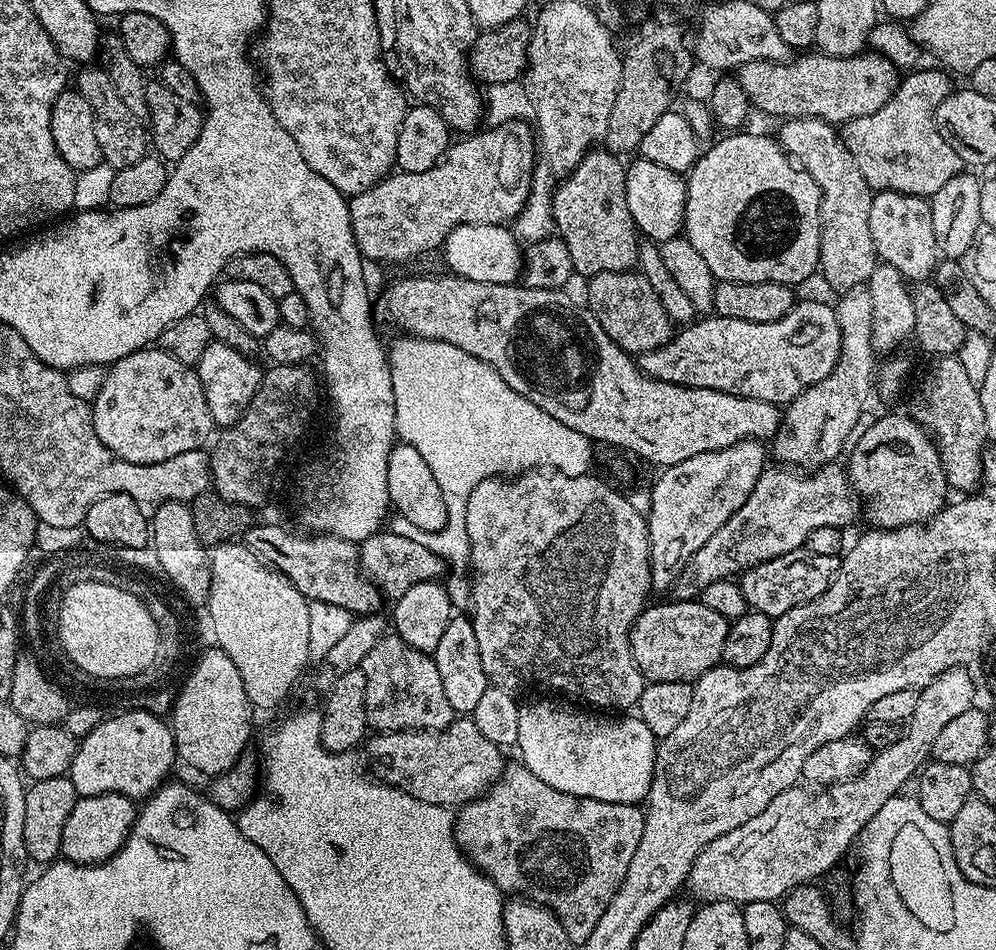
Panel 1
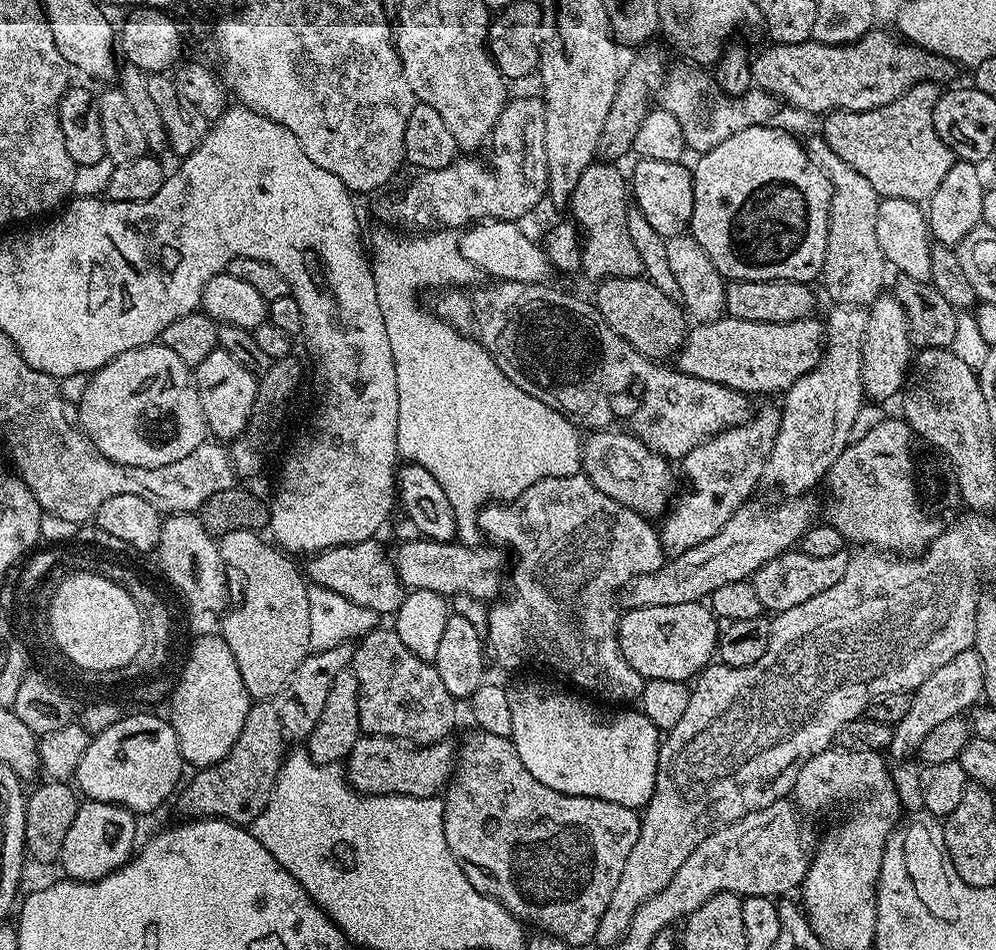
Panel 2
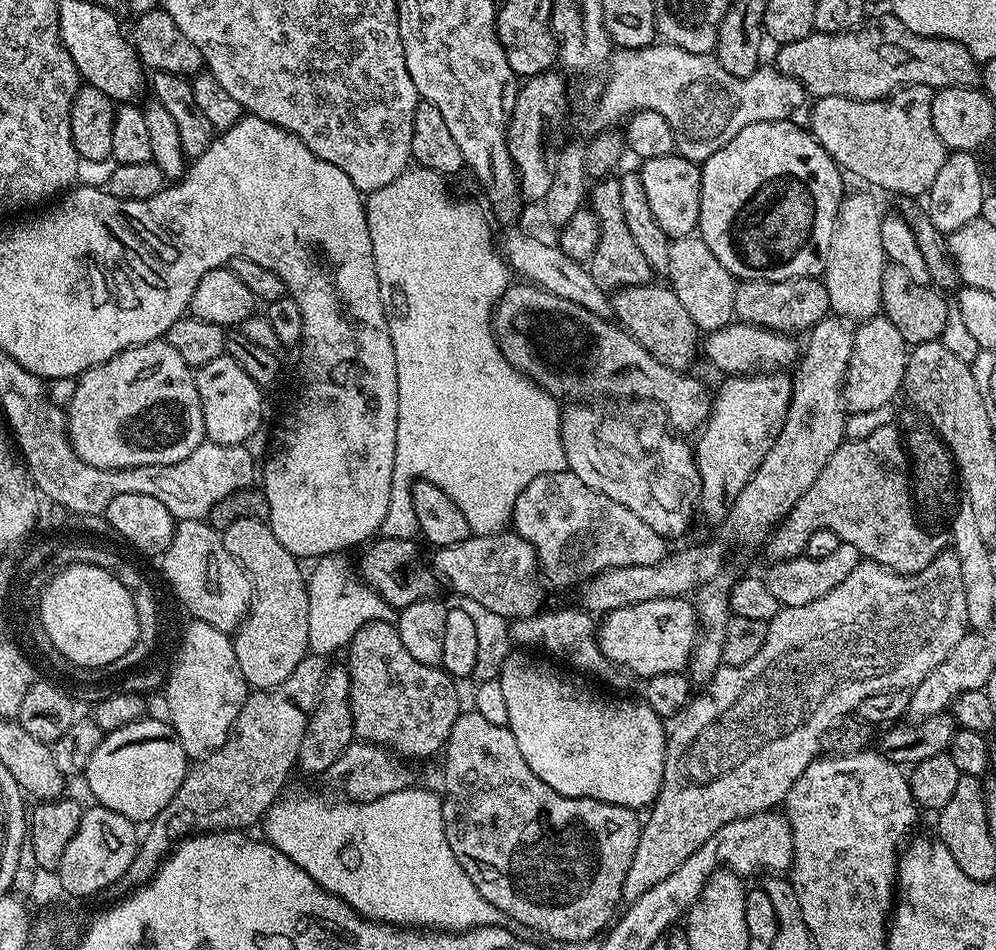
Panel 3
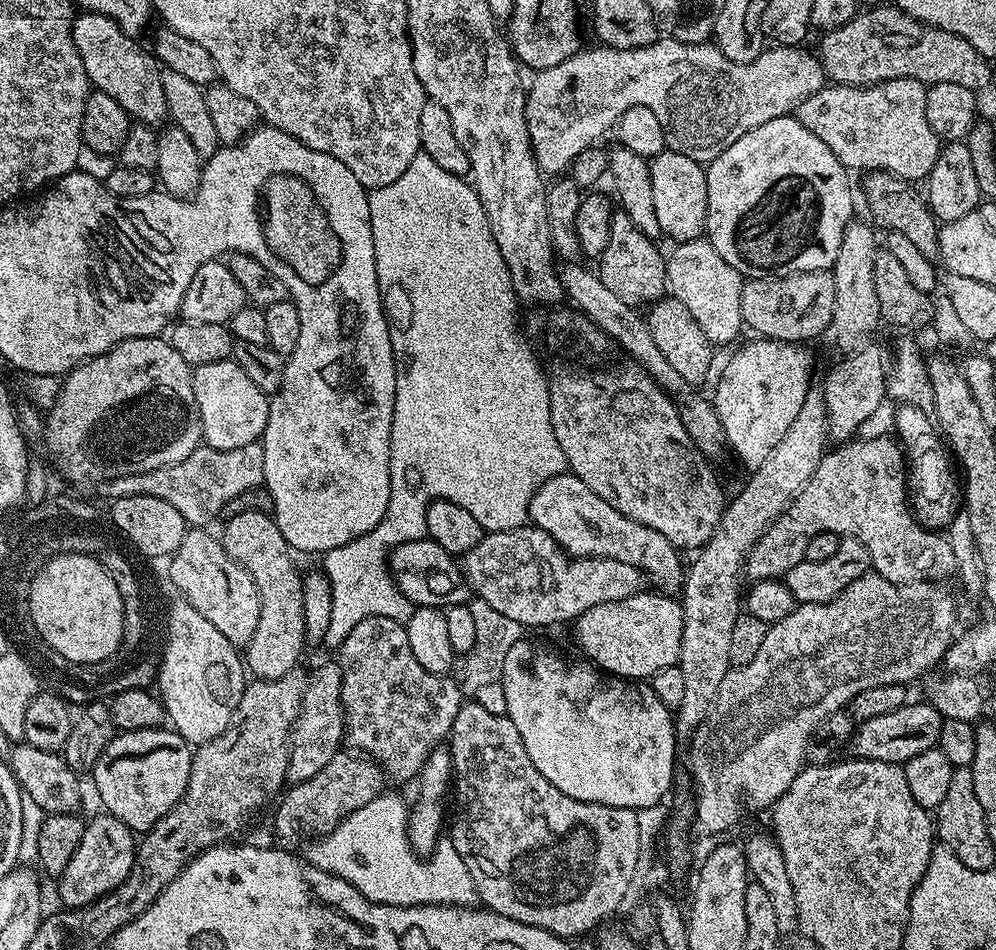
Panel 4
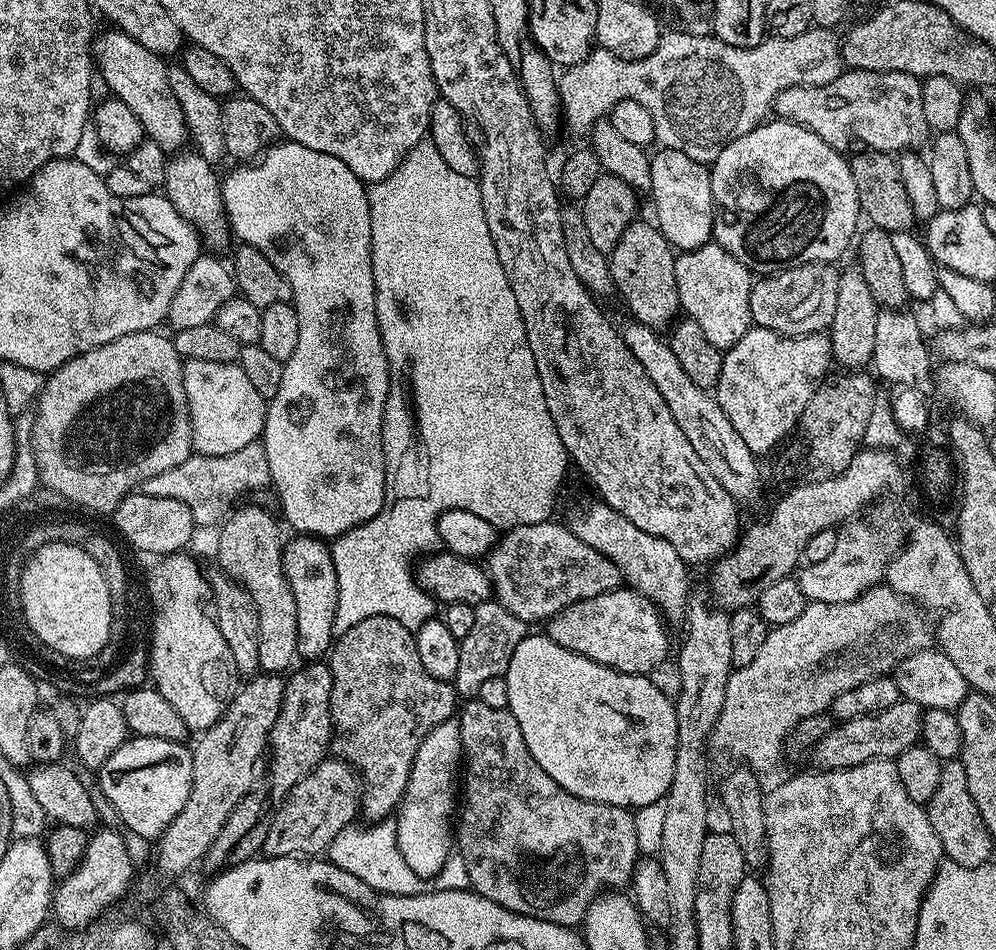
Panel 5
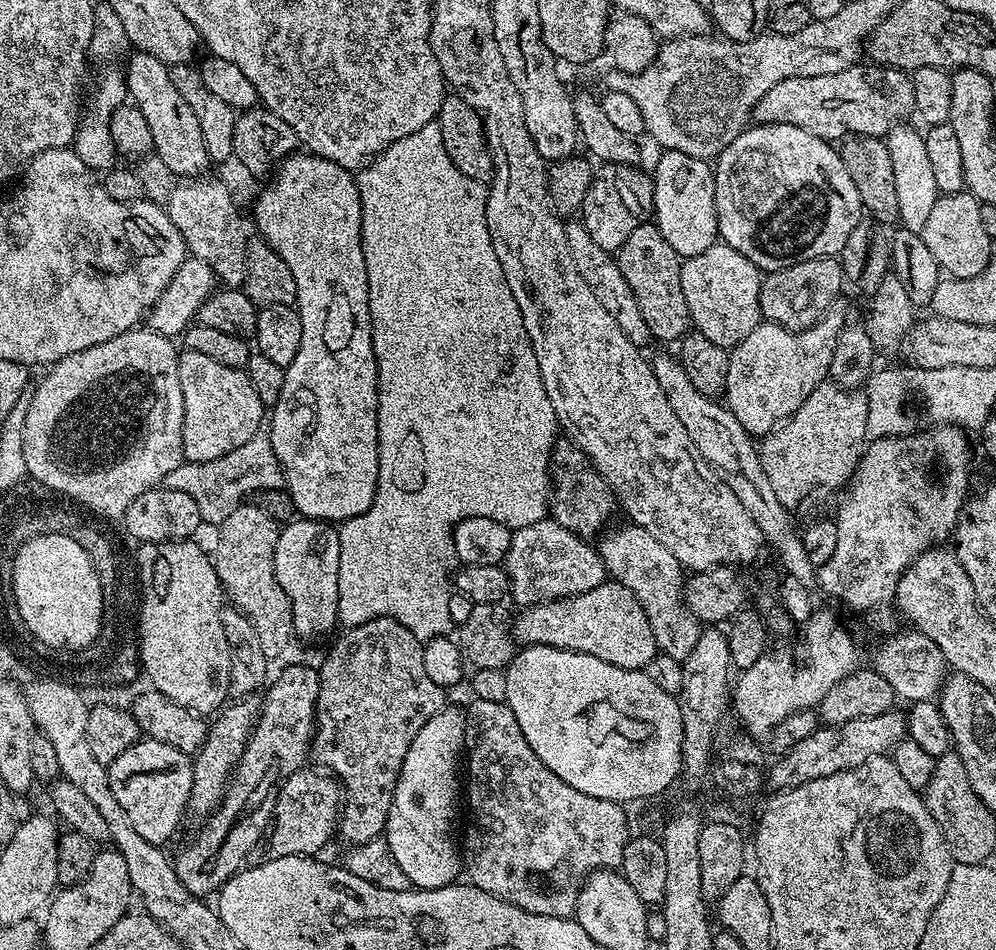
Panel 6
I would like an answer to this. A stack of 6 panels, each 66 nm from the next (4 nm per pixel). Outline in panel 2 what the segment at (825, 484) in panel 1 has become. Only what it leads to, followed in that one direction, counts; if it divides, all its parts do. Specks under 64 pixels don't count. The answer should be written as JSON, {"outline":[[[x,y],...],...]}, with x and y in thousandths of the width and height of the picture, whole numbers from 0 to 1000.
{"outline":[[[808,520],[787,524],[783,532],[746,531],[717,566],[709,566],[709,571],[689,579],[689,583],[668,588],[667,595],[653,604],[638,607],[634,612],[634,639],[681,638],[685,634],[702,636],[710,633],[721,617],[729,617],[729,613],[751,611],[766,594],[802,574],[807,560],[817,551],[815,542],[821,539],[817,523]]]}

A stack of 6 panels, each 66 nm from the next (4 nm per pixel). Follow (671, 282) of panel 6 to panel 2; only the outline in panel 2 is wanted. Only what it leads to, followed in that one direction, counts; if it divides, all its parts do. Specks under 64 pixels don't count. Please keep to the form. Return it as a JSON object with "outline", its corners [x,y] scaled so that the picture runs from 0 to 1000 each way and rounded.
{"outline":[[[596,171],[580,187],[572,212],[572,223],[586,227],[586,240],[590,249],[585,249],[581,281],[586,282],[594,297],[611,293],[639,293],[646,287],[645,272],[633,251],[633,238],[629,238],[633,215],[633,198],[629,185],[614,171]]]}

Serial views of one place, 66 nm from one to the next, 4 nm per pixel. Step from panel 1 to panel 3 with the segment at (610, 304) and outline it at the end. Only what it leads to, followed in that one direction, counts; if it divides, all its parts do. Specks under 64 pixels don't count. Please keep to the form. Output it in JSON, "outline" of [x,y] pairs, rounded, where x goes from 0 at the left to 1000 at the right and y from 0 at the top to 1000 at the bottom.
{"outline":[[[652,297],[650,299],[642,299],[636,303],[623,303],[613,313],[614,326],[619,337],[635,355],[638,356],[645,365],[653,371],[667,385],[671,385],[677,391],[690,393],[695,386],[694,383],[699,379],[699,371],[705,366],[705,351],[699,344],[697,335],[693,335],[693,329],[685,322],[685,318],[681,318],[681,309],[675,307],[674,302],[668,301],[666,298]]]}

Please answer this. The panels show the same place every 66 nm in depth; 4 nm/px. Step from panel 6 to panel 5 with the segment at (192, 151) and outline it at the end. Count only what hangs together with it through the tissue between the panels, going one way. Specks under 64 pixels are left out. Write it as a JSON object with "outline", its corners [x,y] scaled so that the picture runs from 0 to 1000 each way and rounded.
{"outline":[[[111,32],[94,46],[94,67],[98,79],[106,86],[109,98],[115,104],[127,107],[131,117],[143,128],[148,146],[159,149],[167,162],[176,162],[190,151],[187,124],[179,105],[171,95],[170,68],[156,59],[147,48],[139,48],[135,40],[124,34]]]}

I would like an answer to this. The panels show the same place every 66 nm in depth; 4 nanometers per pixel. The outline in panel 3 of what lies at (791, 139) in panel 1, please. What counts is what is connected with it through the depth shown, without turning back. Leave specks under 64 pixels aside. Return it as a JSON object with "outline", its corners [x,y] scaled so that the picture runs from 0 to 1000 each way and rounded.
{"outline":[[[852,201],[844,211],[825,292],[832,325],[856,339],[869,338],[885,327],[886,284],[890,277],[886,263],[886,222],[874,206],[877,203],[871,202]]]}

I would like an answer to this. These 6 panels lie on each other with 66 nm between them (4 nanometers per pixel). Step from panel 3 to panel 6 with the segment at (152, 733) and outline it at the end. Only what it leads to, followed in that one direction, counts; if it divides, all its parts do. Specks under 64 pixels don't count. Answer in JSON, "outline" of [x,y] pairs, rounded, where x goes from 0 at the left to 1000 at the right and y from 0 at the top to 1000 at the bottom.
{"outline":[[[143,777],[131,789],[118,794],[112,804],[107,805],[108,818],[110,819],[110,832],[114,832],[114,840],[127,853],[135,874],[147,882],[152,888],[168,889],[168,884],[177,876],[181,862],[189,855],[189,841],[193,835],[193,800],[190,793],[179,789],[170,783],[164,783],[152,777]]]}

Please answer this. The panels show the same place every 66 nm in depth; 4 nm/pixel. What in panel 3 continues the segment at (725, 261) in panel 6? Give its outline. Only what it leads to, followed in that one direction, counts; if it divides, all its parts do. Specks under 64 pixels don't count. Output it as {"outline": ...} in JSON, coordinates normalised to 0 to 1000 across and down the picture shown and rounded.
{"outline":[[[702,246],[681,248],[675,253],[669,295],[675,307],[681,309],[681,318],[685,318],[686,324],[693,329],[693,335],[697,335],[704,351],[719,349],[736,340],[739,332],[737,305],[741,296],[733,288],[733,284],[729,284],[729,280],[725,280],[725,276],[721,276],[721,272],[717,272],[713,259],[709,259]]]}

